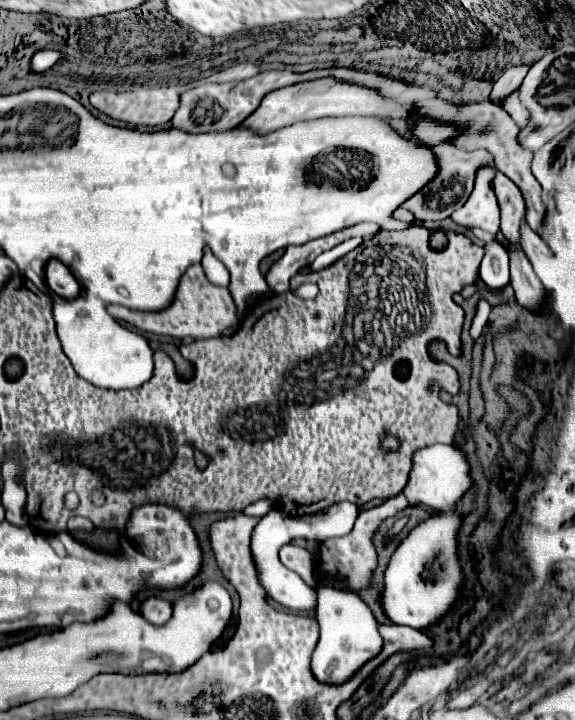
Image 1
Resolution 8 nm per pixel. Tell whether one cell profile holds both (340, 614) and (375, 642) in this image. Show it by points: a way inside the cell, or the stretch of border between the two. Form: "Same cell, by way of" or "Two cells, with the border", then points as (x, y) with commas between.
Same cell, by way of (354, 631)

